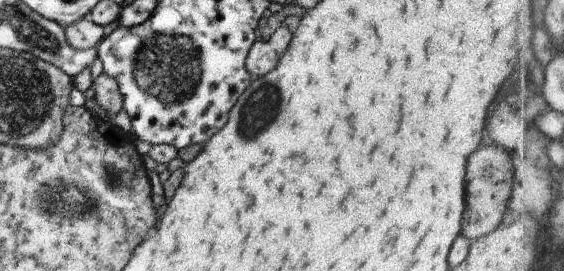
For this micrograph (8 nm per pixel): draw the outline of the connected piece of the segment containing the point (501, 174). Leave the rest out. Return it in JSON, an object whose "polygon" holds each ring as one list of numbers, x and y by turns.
{"polygon":[[484,146,472,152,466,160,466,212,462,214,460,232,474,240,490,230,494,230,502,220,502,214,507,210,507,202,511,193,514,176,514,159,517,156,509,154,496,146]]}

